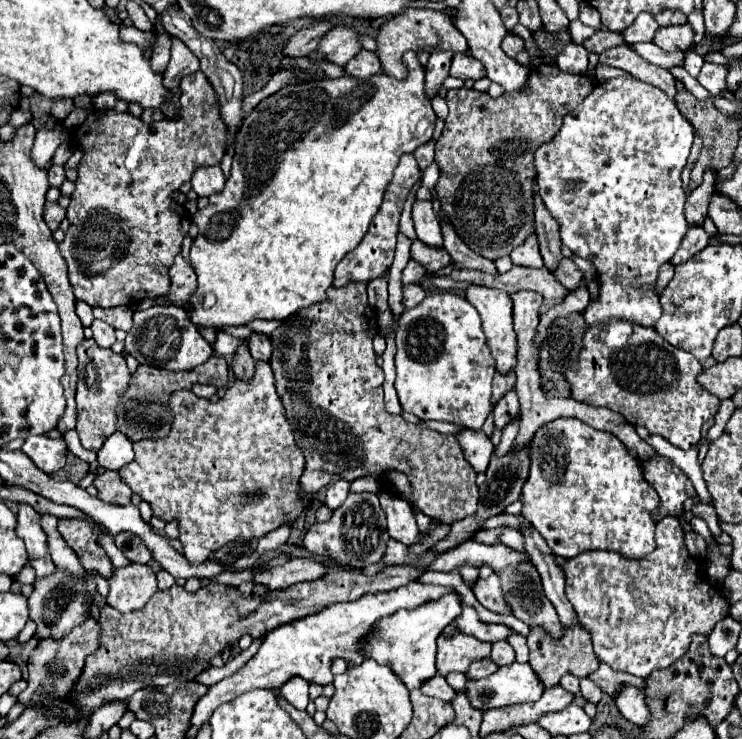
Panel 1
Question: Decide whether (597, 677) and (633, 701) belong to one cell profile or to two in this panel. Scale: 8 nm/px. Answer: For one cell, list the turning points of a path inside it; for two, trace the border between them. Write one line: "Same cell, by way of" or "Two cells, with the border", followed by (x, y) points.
Two cells, with the border (615, 699), (616, 696), (620, 693), (620, 690), (627, 685), (634, 686), (634, 688), (639, 688), (643, 691)

